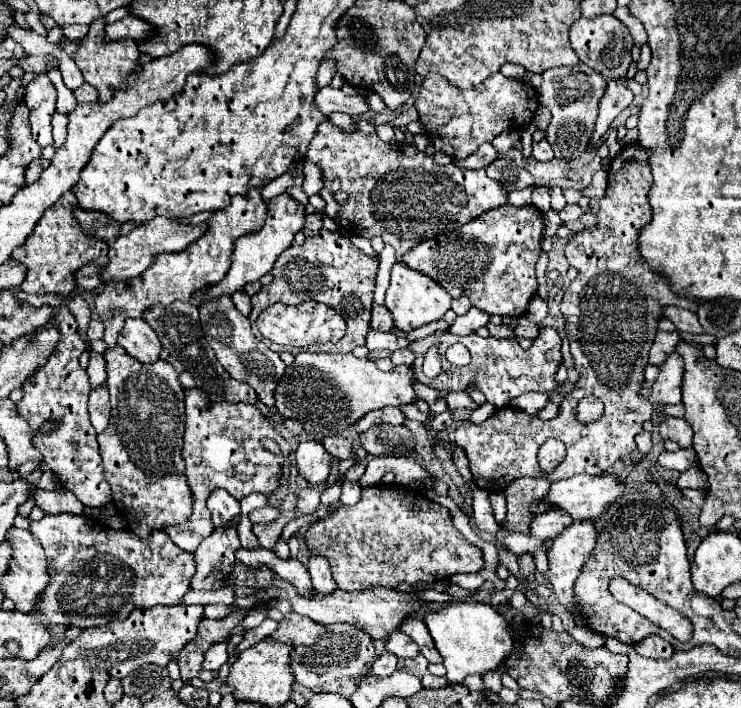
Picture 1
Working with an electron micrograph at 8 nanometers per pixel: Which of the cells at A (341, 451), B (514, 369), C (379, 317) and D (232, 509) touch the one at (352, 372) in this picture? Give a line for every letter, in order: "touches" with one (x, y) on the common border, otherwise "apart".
A: touches (328, 434)
B: touches (413, 372)
C: apart
D: apart

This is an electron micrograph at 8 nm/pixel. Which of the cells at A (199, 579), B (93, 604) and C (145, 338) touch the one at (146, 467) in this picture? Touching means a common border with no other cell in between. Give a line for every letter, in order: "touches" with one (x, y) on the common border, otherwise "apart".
A: apart
B: touches (143, 537)
C: touches (135, 357)

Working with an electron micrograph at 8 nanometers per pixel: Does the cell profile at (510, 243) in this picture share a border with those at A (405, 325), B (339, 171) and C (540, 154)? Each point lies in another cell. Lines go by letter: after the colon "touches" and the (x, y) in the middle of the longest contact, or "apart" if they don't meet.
A: touches (428, 277)
B: touches (453, 229)
C: apart

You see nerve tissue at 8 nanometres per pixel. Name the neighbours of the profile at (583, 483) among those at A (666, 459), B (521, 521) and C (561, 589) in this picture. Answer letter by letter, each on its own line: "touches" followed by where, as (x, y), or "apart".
A: apart
B: touches (546, 491)
C: touches (584, 520)

